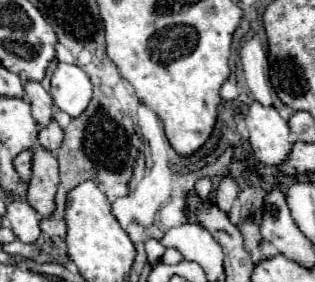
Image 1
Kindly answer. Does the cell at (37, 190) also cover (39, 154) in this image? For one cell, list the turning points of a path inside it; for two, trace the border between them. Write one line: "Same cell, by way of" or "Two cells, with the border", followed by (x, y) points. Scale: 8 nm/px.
Same cell, by way of (45, 184)

